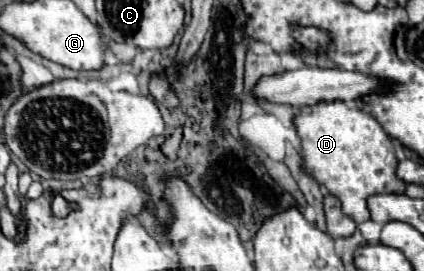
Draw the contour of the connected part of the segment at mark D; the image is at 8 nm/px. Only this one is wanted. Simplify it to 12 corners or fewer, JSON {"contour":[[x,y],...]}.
{"contour":[[341,101],[303,107],[305,171],[355,223],[405,193],[395,143]]}

